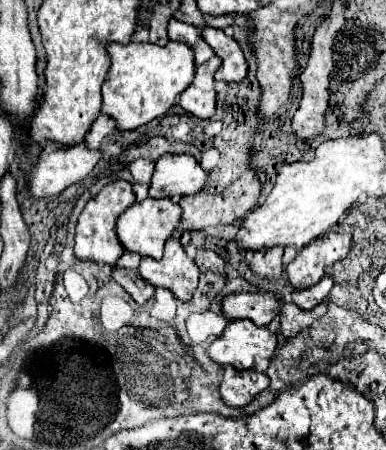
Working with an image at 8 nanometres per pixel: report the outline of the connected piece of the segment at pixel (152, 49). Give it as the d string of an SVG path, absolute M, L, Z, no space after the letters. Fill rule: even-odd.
M168 41L166 47L152 43L106 43L110 69L102 85L102 113L116 121L116 129L130 131L166 115L176 97L194 79L192 49L184 43Z

